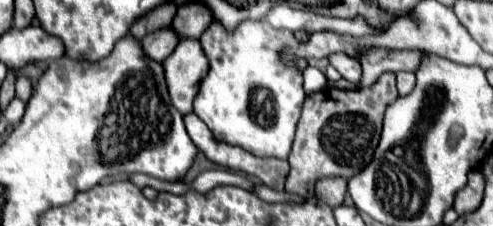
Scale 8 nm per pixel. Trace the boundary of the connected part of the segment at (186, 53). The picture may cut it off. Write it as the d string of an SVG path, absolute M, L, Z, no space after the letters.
M179 40L175 52L165 58L163 68L171 104L181 114L189 114L193 110L193 100L199 94L199 84L209 70L199 40Z

